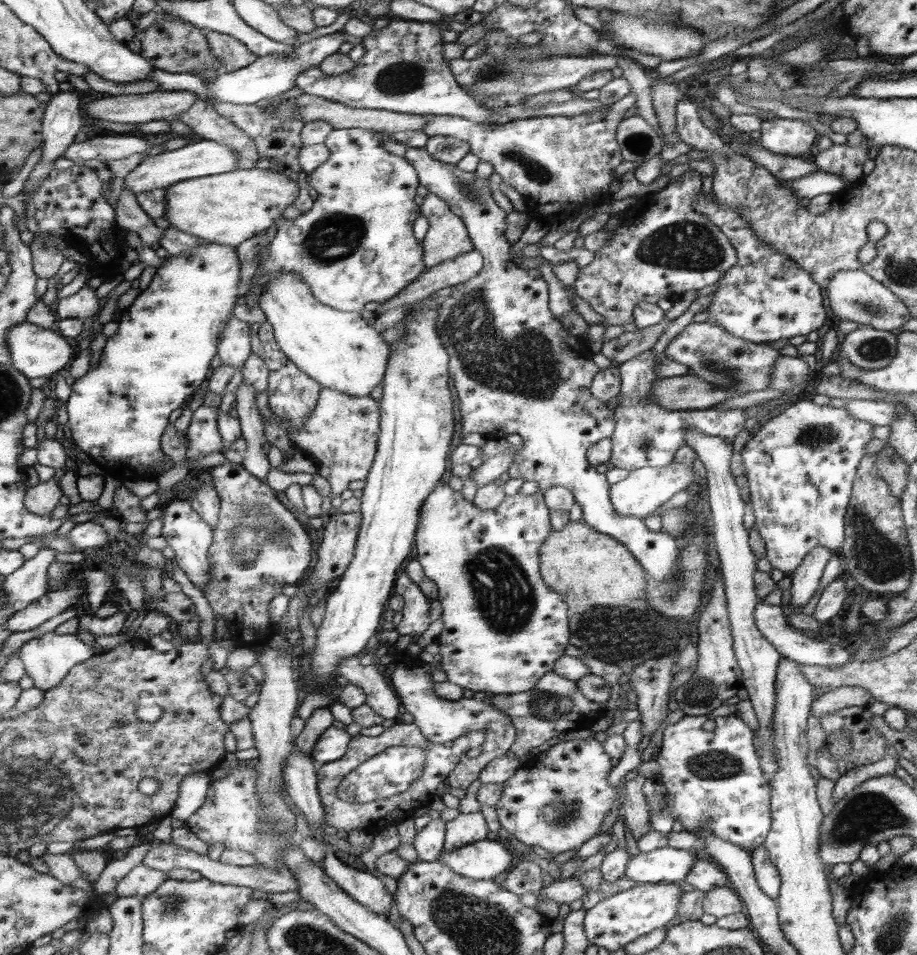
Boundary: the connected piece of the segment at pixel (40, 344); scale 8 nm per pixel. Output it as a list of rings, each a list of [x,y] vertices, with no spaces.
[[[27,320],[9,332],[8,340],[16,368],[29,379],[42,378],[42,376],[50,378],[50,374],[57,374],[58,370],[66,368],[74,354],[74,348],[63,334],[56,334],[56,330],[53,329],[42,330],[39,325]]]

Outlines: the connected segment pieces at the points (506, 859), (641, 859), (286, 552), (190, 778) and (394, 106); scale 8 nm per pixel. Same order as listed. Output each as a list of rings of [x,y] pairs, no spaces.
[[[494,836],[450,852],[443,850],[437,861],[442,861],[462,876],[480,881],[492,880],[513,867],[512,852],[502,846],[502,842],[494,842]]]
[[[657,848],[630,857],[625,876],[641,883],[676,882],[681,884],[699,857],[684,849]]]
[[[226,461],[218,466],[201,469],[199,476],[213,483],[221,500],[219,519],[213,528],[213,543],[209,550],[213,578],[202,592],[213,608],[214,622],[219,618],[224,620],[231,640],[240,648],[267,646],[269,638],[277,636],[272,604],[276,604],[276,596],[280,596],[288,584],[296,587],[302,579],[310,576],[312,568],[316,566],[316,540],[310,539],[308,535],[308,520],[300,516],[300,511],[296,511],[296,516],[292,513],[293,507],[288,506],[288,496],[284,496],[284,491],[276,491],[272,484],[252,476],[242,463]]]
[[[194,772],[182,778],[178,798],[170,812],[173,820],[186,822],[205,802],[212,773]]]
[[[391,17],[389,23],[385,27],[373,30],[363,38],[361,43],[364,44],[366,52],[362,58],[356,62],[355,67],[352,70],[346,71],[341,75],[328,76],[319,66],[313,66],[297,76],[297,80],[295,81],[296,86],[298,86],[300,90],[303,90],[306,94],[322,97],[332,102],[339,102],[349,106],[350,108],[389,110],[392,112],[411,115],[458,116],[464,117],[466,120],[476,121],[477,123],[487,122],[487,119],[491,118],[492,112],[490,107],[487,108],[487,106],[482,104],[480,100],[475,99],[472,95],[468,94],[466,90],[462,90],[459,84],[456,84],[456,76],[450,67],[450,60],[446,60],[446,58],[442,56],[442,44],[445,42],[442,40],[442,28],[440,28],[440,22],[406,20]]]

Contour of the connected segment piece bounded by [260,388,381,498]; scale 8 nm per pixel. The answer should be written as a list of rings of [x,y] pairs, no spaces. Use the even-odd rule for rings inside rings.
[[[322,388],[319,392],[319,402],[316,405],[315,411],[308,417],[306,423],[300,429],[296,429],[296,431],[292,431],[292,423],[283,420],[283,418],[280,419],[278,413],[272,412],[271,408],[268,407],[267,409],[260,410],[260,412],[264,425],[270,424],[270,422],[281,424],[290,440],[297,444],[298,450],[306,452],[320,462],[318,473],[329,481],[331,498],[340,496],[348,488],[350,482],[364,480],[369,475],[378,452],[378,436],[381,431],[380,401],[375,401],[370,395],[348,396],[334,388]]]

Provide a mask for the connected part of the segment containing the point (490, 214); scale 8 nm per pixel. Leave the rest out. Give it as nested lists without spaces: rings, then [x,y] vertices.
[[[375,131],[375,133],[380,133],[383,137],[380,139],[380,144],[386,152],[394,154],[394,156],[400,156],[404,158],[414,166],[416,174],[419,178],[419,184],[428,188],[428,191],[432,194],[436,194],[438,197],[442,198],[448,206],[452,213],[458,214],[460,218],[467,224],[467,230],[475,245],[475,249],[480,252],[483,256],[483,267],[482,270],[477,273],[477,276],[474,279],[468,280],[468,282],[457,285],[454,288],[450,288],[446,298],[443,298],[441,301],[440,312],[436,319],[436,324],[438,325],[439,335],[442,337],[444,348],[447,348],[447,351],[451,353],[451,373],[453,374],[453,387],[456,388],[456,394],[458,396],[458,408],[460,408],[460,426],[462,426],[462,435],[466,436],[470,433],[480,433],[492,434],[518,434],[522,437],[524,441],[524,448],[517,454],[516,458],[513,460],[513,463],[509,466],[507,473],[512,478],[521,478],[524,482],[538,482],[538,491],[545,493],[549,488],[555,486],[563,486],[567,488],[574,495],[575,502],[580,505],[582,509],[582,518],[586,524],[591,525],[596,532],[602,532],[608,536],[615,537],[617,541],[623,542],[627,545],[627,548],[635,555],[636,560],[639,560],[639,563],[643,565],[651,580],[655,582],[660,582],[661,580],[669,580],[673,578],[674,574],[679,572],[679,556],[680,550],[678,549],[678,542],[674,536],[670,536],[668,533],[662,533],[661,531],[652,531],[645,524],[645,519],[641,519],[635,516],[622,516],[620,513],[615,511],[614,505],[611,503],[610,495],[610,482],[607,480],[607,476],[604,473],[596,471],[595,465],[592,465],[587,460],[587,451],[591,447],[594,447],[596,443],[599,443],[600,440],[610,438],[615,433],[615,428],[618,425],[618,422],[615,421],[615,413],[611,408],[607,407],[607,403],[601,401],[599,397],[596,397],[591,391],[591,384],[598,374],[598,366],[592,362],[592,354],[590,354],[589,341],[586,338],[579,336],[572,336],[563,326],[563,324],[558,320],[549,309],[549,300],[550,295],[548,295],[548,284],[544,281],[544,278],[541,276],[539,269],[524,269],[522,267],[514,267],[514,261],[510,255],[511,242],[506,239],[504,235],[506,227],[506,217],[508,213],[503,208],[500,208],[500,205],[496,204],[496,200],[492,198],[492,190],[496,189],[497,186],[492,184],[489,180],[482,180],[478,178],[475,172],[465,172],[460,170],[457,165],[444,164],[435,160],[428,154],[425,149],[422,148],[411,148],[394,139],[390,139],[390,132],[385,131]]]

